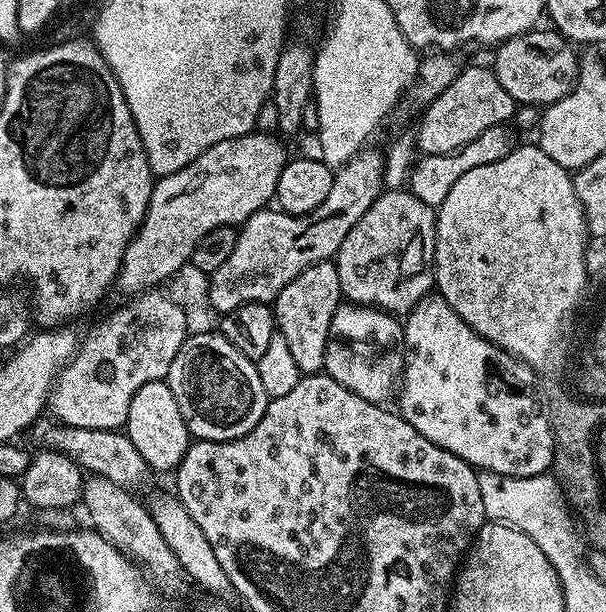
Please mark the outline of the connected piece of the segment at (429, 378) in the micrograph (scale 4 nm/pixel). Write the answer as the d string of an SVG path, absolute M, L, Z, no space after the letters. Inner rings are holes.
M427 296L410 309L409 314L404 318L404 329L406 331L406 357L402 368L402 377L400 379L400 389L396 394L397 409L400 411L404 421L412 424L412 428L416 428L416 432L420 432L420 436L424 436L428 440L432 440L432 444L436 444L440 448L444 448L448 452L452 452L460 460L464 460L470 466L478 470L487 470L488 472L496 472L504 476L512 476L513 478L527 478L528 476L536 476L542 473L544 468L551 466L554 460L554 438L553 430L550 427L547 415L544 413L543 407L538 407L539 399L532 394L530 397L522 397L521 393L512 394L506 387L503 387L498 379L492 379L489 375L491 371L501 373L509 373L512 368L511 355L501 350L499 346L493 346L484 336L477 334L475 330L468 324L464 324L464 320L460 320L460 316L456 316L456 312L450 305L440 296Z

